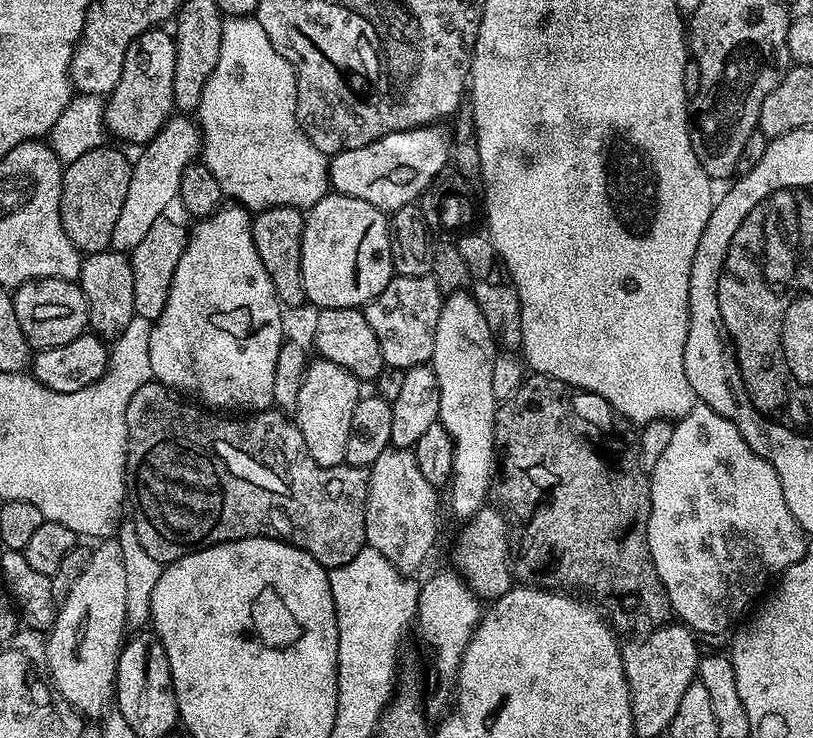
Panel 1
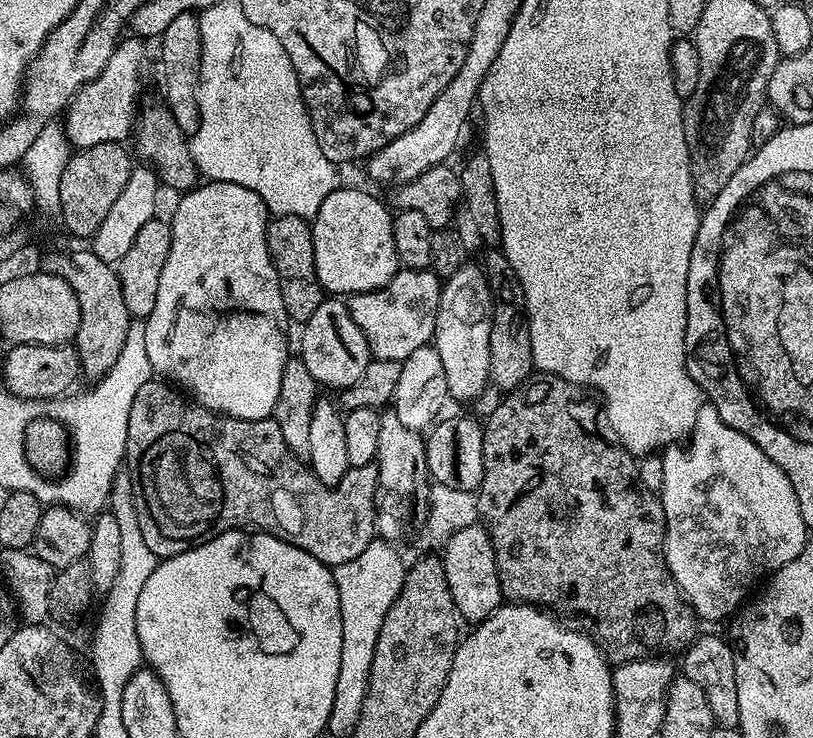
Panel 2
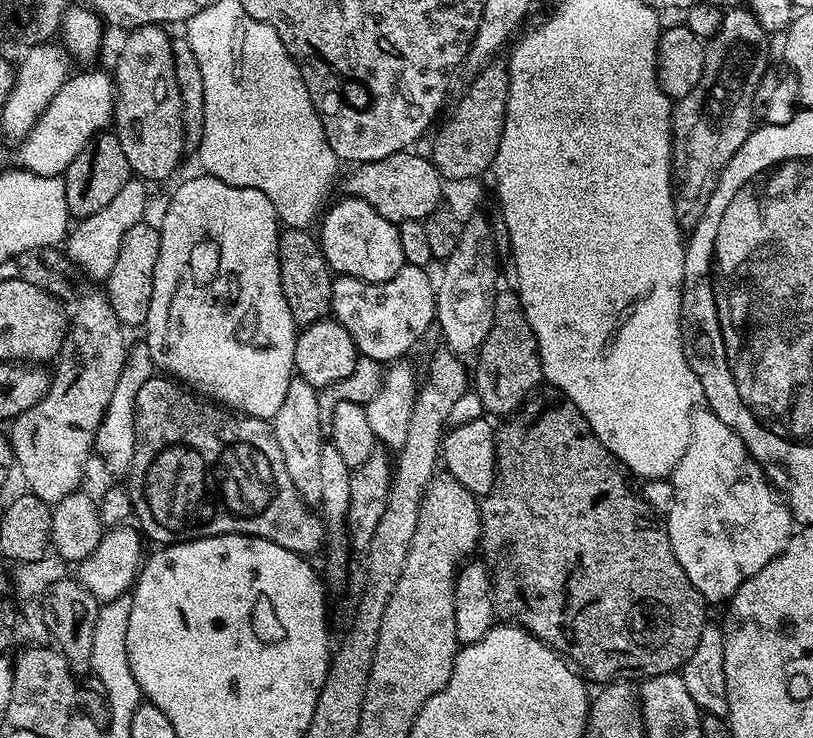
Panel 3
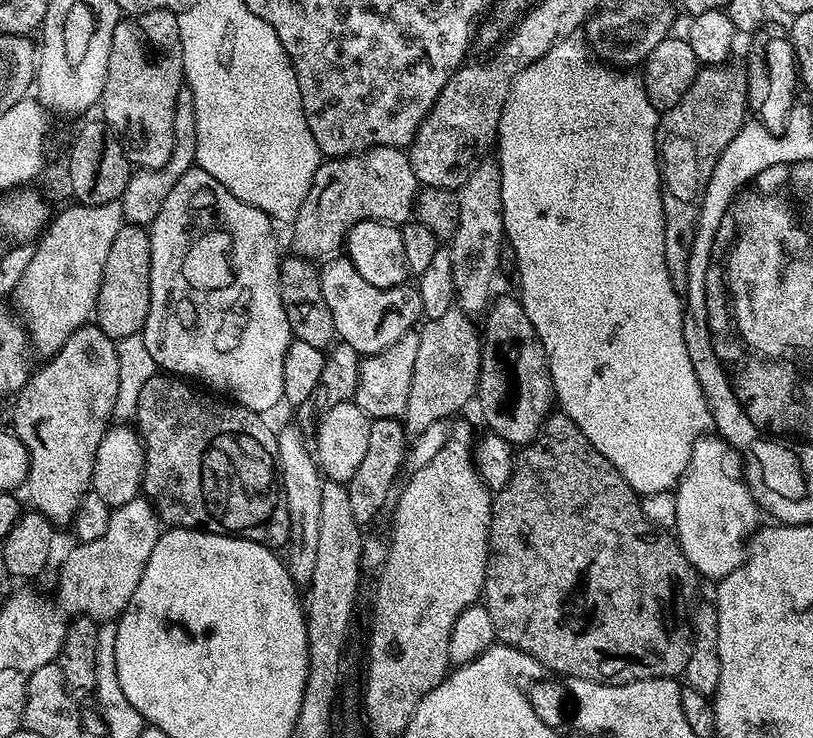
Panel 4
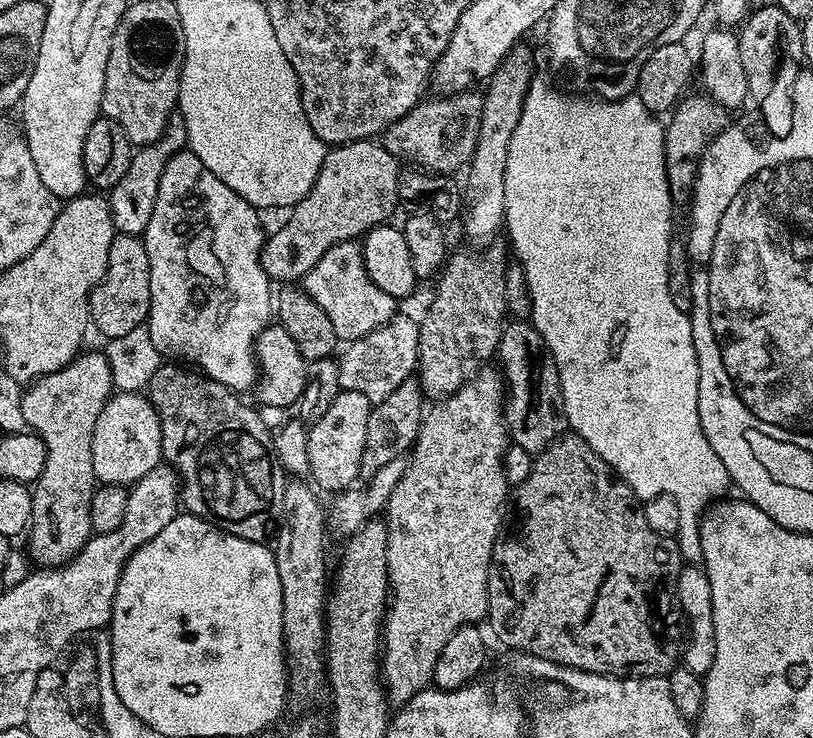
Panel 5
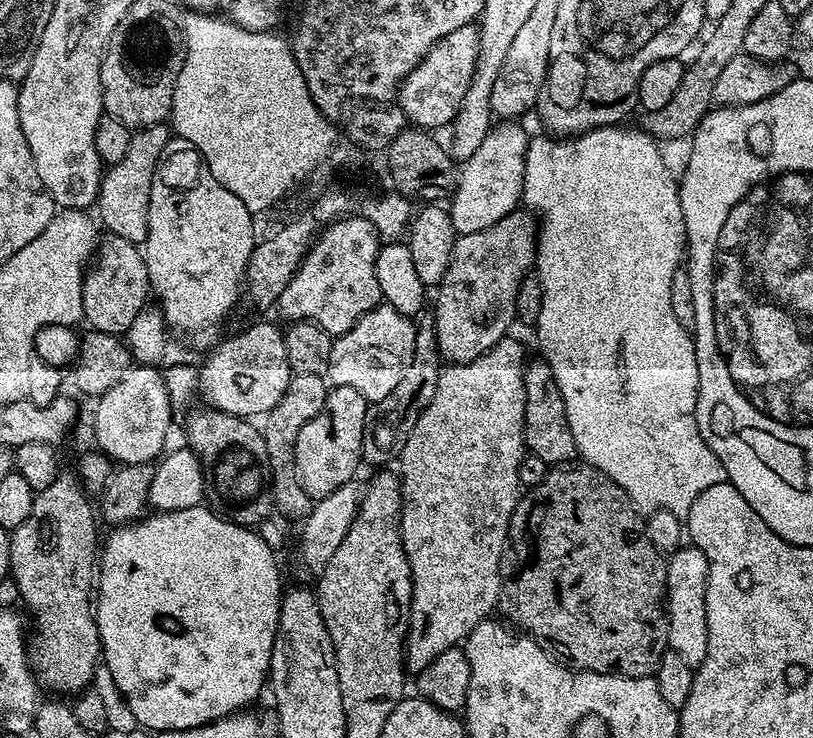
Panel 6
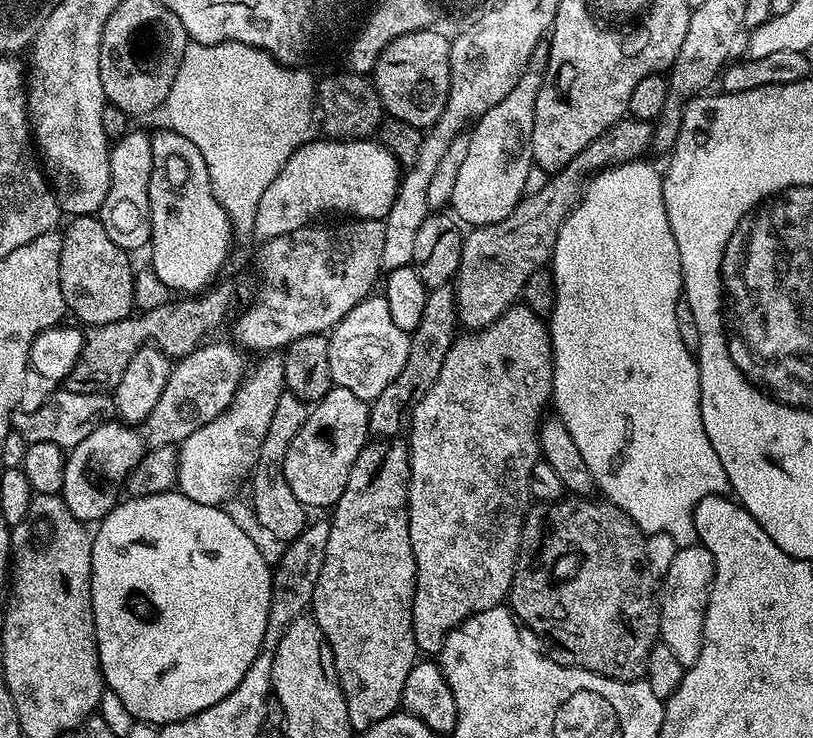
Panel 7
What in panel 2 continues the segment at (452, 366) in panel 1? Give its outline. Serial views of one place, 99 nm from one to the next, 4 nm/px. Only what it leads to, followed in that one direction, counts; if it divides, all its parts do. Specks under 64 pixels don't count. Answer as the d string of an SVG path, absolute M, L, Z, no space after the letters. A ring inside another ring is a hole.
M465 262L453 276L443 281L440 289L434 346L438 350L438 358L442 358L448 391L453 397L476 396L490 384L488 371L494 289L489 273L481 268L471 262Z

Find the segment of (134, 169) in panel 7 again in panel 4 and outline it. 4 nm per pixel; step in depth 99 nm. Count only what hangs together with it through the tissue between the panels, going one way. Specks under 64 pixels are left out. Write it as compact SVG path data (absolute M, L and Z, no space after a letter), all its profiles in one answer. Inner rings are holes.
M187 86L181 88L178 102L174 110L173 154L166 164L157 169L139 169L133 171L130 182L126 182L126 190L119 201L122 206L124 220L129 224L150 226L154 218L158 218L158 210L162 210L162 202L166 202L166 194L174 190L174 182L182 178L196 164L196 119L194 118L194 98Z

